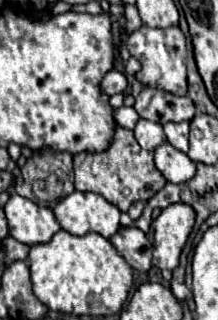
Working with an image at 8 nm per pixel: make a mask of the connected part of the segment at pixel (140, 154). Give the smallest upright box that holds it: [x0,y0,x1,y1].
[74,128,166,212]

